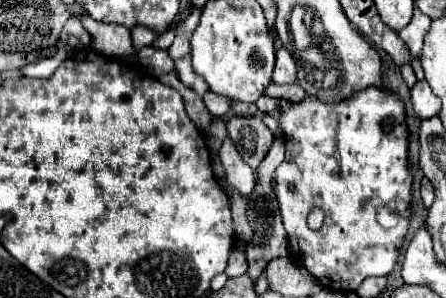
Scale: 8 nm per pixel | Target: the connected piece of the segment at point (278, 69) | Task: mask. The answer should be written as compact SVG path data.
M280 48L276 52L276 66L274 66L272 82L278 86L286 86L286 84L296 82L296 64L286 48Z

